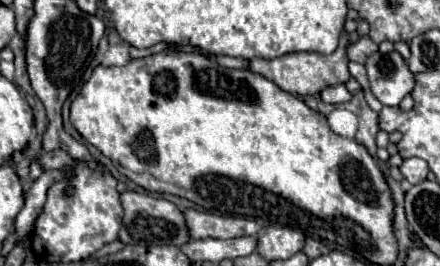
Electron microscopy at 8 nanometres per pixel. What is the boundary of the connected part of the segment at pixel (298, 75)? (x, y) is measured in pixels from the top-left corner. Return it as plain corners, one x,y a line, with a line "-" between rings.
344,32
338,50
330,56
316,54
316,52
296,52
296,54
284,54
284,56
274,58
274,60
254,58
254,60
248,62
248,70
256,72
256,74
262,74
264,78
276,82
282,90
286,90
290,94
298,94
298,96
316,94
316,92
322,92
326,86
336,86
336,84
348,82
350,72
348,72
346,48
344,48
346,44
348,44
348,38
346,38
346,32

